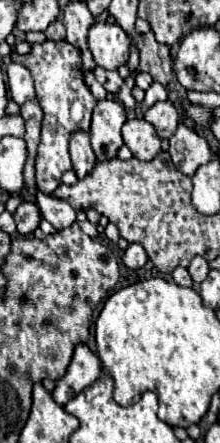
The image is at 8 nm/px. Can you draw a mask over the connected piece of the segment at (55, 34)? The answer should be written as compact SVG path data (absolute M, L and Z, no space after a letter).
M55 20L53 24L49 24L49 28L45 30L45 36L47 36L47 40L53 40L53 42L65 40L65 26L63 26L63 22Z

